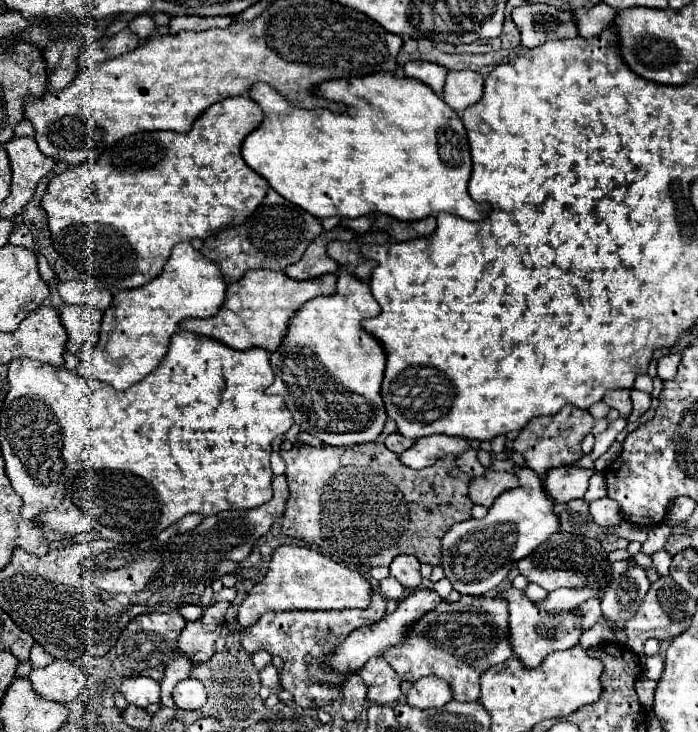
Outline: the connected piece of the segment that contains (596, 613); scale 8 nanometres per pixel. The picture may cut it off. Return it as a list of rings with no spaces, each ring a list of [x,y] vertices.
[[[589,599],[583,605],[579,605],[579,613],[583,613],[583,629],[589,629],[597,623],[601,617],[601,601],[599,599]]]

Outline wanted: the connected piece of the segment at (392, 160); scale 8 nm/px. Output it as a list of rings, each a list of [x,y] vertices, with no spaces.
[[[377,73],[377,75],[361,75],[351,77],[351,81],[347,79],[339,79],[339,81],[329,81],[329,83],[323,83],[317,87],[317,93],[325,99],[331,99],[331,101],[339,101],[339,103],[345,103],[349,107],[347,113],[331,113],[331,111],[307,111],[307,109],[301,109],[293,103],[289,103],[281,93],[277,93],[277,89],[273,89],[271,85],[265,85],[265,83],[259,83],[259,85],[253,85],[251,87],[251,99],[257,101],[261,105],[261,109],[265,111],[265,121],[261,123],[261,127],[251,133],[245,141],[243,141],[243,159],[245,163],[255,169],[261,177],[267,179],[267,183],[277,191],[281,193],[287,201],[293,201],[295,205],[299,205],[301,209],[305,209],[307,213],[313,213],[315,217],[319,219],[325,219],[325,217],[361,217],[361,215],[367,215],[367,213],[383,213],[383,215],[389,215],[389,217],[395,217],[399,221],[419,221],[419,219],[425,219],[425,217],[431,217],[431,215],[437,215],[437,213],[451,213],[451,215],[457,215],[457,217],[463,217],[467,221],[483,221],[485,217],[489,217],[491,213],[491,205],[489,203],[477,203],[469,191],[467,191],[467,181],[471,177],[471,151],[469,151],[469,143],[467,143],[467,131],[463,127],[463,121],[461,117],[449,109],[445,105],[445,101],[435,95],[431,89],[427,89],[425,83],[421,81],[413,81],[409,77],[398,77],[395,73]]]

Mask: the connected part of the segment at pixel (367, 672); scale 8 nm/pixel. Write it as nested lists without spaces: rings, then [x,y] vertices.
[[[373,657],[365,663],[365,667],[359,671],[363,681],[367,683],[367,699],[377,705],[391,705],[397,703],[401,697],[401,679],[397,673],[385,663],[381,657]]]

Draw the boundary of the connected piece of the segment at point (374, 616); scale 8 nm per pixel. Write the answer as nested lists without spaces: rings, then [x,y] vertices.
[[[375,593],[369,609],[349,609],[349,611],[289,611],[289,613],[265,613],[255,625],[247,627],[243,631],[243,649],[251,655],[257,651],[267,651],[271,655],[277,655],[283,659],[283,671],[281,671],[281,685],[285,691],[293,695],[293,703],[307,709],[307,707],[327,707],[339,697],[339,685],[345,681],[345,677],[339,677],[337,681],[317,681],[319,677],[319,665],[323,663],[325,653],[333,649],[345,635],[349,635],[353,629],[371,625],[383,619],[385,613],[385,599]]]

